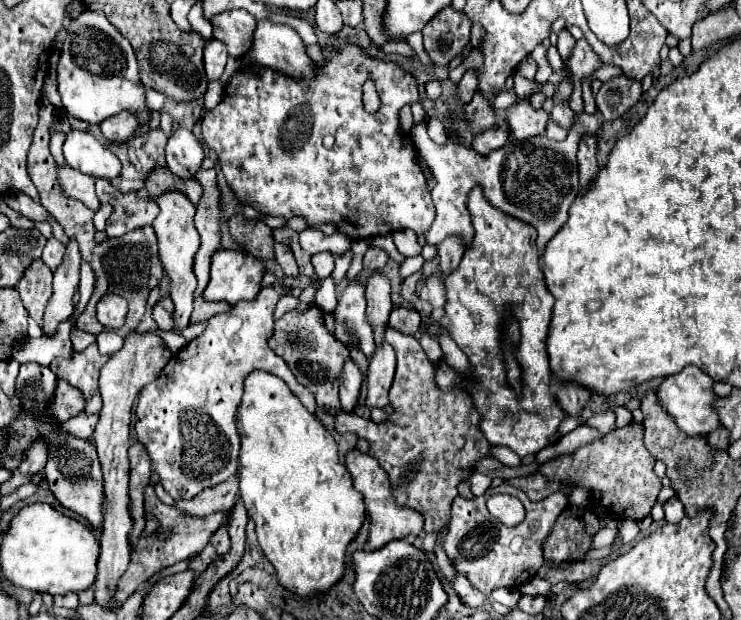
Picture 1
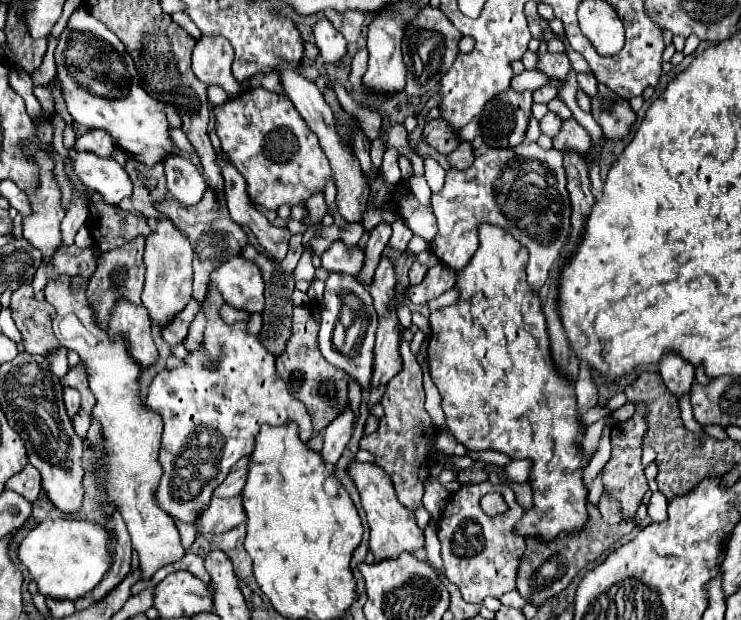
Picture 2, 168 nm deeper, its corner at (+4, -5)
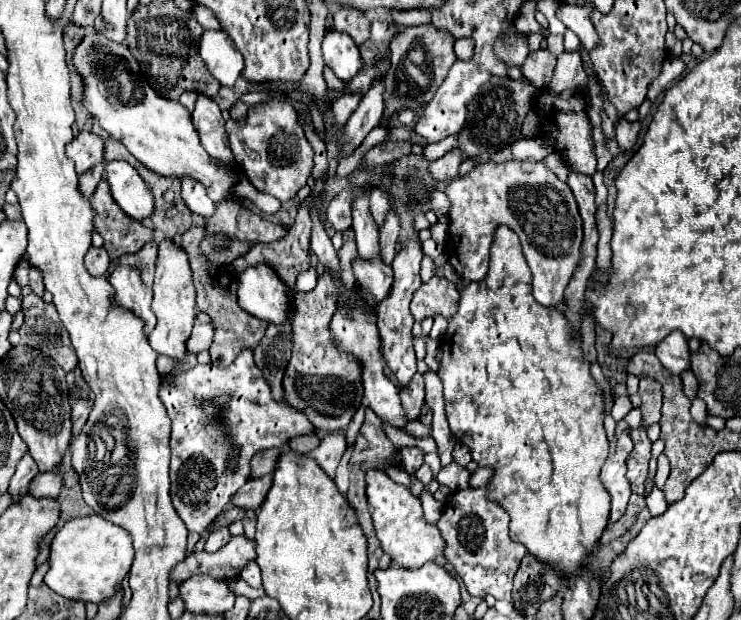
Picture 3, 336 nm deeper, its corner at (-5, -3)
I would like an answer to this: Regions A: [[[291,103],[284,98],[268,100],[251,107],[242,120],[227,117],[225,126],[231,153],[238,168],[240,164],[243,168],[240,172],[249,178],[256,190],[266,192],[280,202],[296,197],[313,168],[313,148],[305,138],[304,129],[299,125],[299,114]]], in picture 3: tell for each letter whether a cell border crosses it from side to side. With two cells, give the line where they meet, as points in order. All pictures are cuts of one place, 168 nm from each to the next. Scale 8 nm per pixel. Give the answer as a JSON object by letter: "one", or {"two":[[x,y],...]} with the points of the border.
{"A":"one"}

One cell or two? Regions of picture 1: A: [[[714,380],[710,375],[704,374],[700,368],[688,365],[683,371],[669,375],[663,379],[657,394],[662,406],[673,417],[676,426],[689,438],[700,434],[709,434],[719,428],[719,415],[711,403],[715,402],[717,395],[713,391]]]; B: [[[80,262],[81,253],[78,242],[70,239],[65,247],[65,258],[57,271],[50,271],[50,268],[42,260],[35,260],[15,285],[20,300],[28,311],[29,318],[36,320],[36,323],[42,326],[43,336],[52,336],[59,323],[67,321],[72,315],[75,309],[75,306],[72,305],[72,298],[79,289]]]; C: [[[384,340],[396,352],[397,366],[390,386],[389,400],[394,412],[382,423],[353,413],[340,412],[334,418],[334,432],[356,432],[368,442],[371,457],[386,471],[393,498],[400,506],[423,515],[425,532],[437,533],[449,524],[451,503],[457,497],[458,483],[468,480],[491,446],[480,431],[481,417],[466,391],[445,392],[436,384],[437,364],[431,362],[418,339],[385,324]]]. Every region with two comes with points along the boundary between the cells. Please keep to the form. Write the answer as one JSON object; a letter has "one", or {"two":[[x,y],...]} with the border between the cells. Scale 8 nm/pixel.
{"A":"one","B":{"two":[[53,272],[52,292],[42,315],[42,326]]},"C":"one"}

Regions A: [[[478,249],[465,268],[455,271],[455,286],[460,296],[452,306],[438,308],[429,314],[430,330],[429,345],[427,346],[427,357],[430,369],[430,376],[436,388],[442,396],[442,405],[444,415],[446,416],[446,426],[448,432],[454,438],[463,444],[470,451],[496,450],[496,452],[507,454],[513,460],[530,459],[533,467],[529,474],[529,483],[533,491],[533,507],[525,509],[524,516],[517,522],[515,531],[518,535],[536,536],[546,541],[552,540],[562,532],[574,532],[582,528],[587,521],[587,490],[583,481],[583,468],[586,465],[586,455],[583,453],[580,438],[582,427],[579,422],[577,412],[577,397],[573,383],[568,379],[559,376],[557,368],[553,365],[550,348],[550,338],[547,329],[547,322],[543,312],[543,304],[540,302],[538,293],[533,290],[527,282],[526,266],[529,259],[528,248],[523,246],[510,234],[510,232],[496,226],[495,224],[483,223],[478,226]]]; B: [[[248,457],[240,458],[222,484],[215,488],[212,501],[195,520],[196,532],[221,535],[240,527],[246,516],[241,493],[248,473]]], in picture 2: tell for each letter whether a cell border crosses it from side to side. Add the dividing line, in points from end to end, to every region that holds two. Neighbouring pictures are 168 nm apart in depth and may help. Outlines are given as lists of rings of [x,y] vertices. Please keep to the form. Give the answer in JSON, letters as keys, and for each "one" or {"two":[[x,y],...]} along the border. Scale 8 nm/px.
{"A":"one","B":{"two":[[240,495],[229,498],[213,497]]}}

